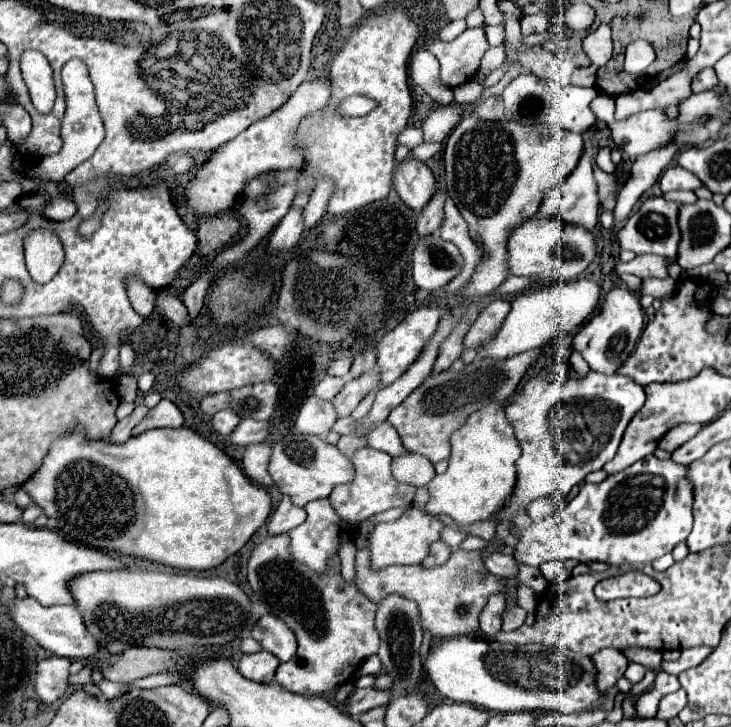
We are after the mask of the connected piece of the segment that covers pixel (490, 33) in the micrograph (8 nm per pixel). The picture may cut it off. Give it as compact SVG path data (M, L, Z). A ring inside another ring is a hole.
M484 27L486 41L490 47L498 47L504 41L504 29L502 27Z

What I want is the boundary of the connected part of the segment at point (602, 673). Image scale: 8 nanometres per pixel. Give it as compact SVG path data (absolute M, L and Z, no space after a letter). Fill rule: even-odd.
M618 649L598 651L598 655L592 655L592 663L596 667L594 685L602 693L610 691L614 687L616 679L622 677L628 667L628 659Z

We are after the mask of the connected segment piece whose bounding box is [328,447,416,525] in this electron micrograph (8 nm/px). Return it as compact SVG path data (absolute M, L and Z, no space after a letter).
M362 447L358 449L354 455L352 455L352 463L354 463L354 469L356 469L356 475L354 475L354 481L352 483L346 483L346 485L338 485L334 487L332 495L328 497L334 511L338 513L338 517L344 521L344 523L350 523L350 525L356 525L376 513L382 513L382 511L388 511L392 507L406 507L406 505L412 505L412 499L414 499L414 493L416 493L416 487L412 485L404 485L404 483L398 483L392 473L390 473L390 463L392 463L392 457L386 455L386 453L380 453L372 447Z

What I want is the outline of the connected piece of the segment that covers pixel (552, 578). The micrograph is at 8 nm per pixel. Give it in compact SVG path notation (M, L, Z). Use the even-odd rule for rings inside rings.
M551 561L545 562L540 566L542 576L549 583L559 583L566 579L569 579L571 572L565 567L564 563L561 561ZM562 574L562 579L559 578Z

